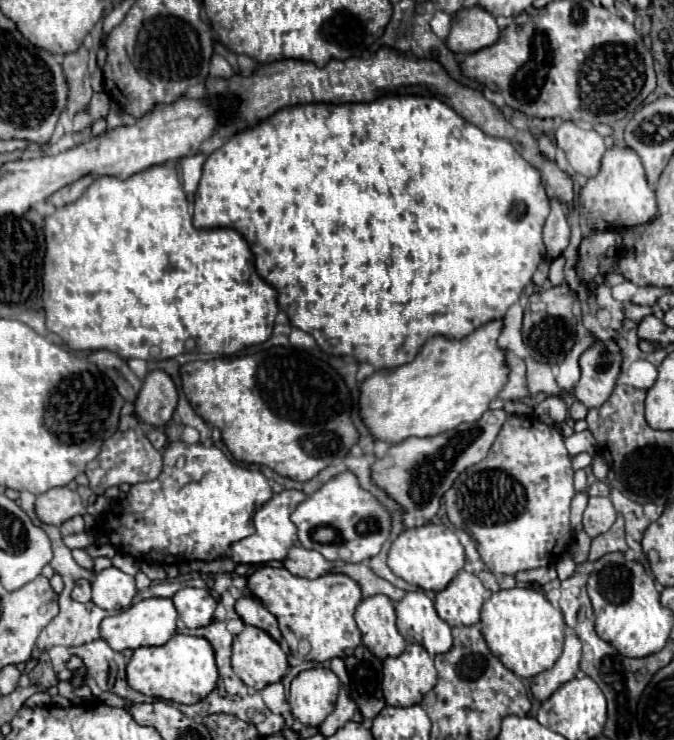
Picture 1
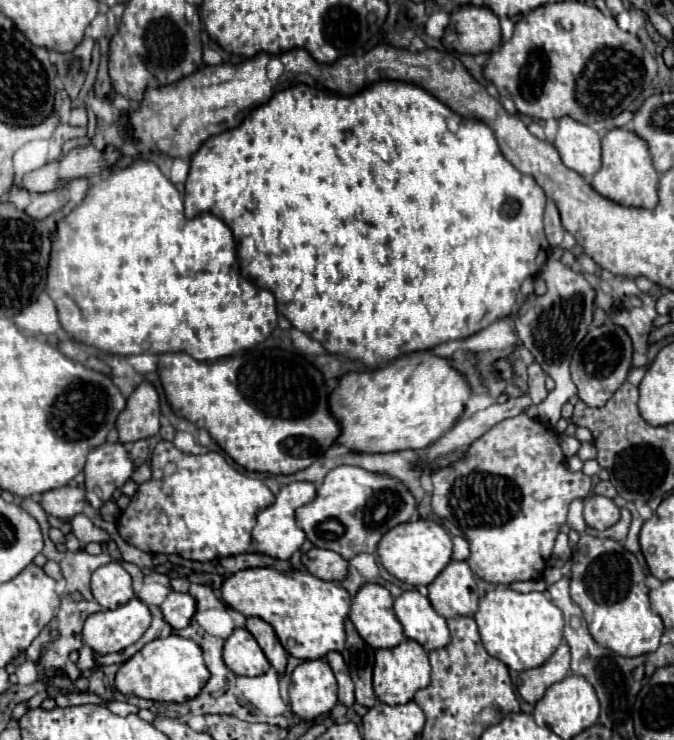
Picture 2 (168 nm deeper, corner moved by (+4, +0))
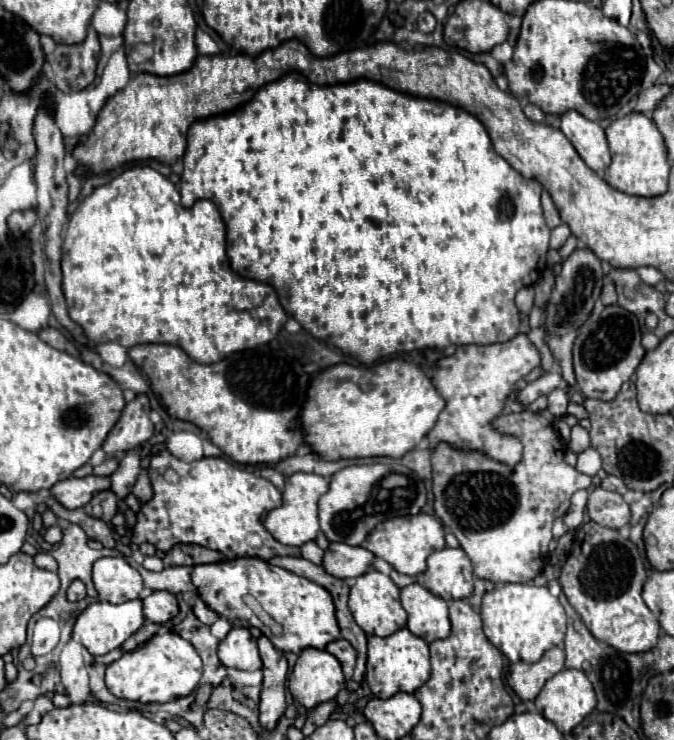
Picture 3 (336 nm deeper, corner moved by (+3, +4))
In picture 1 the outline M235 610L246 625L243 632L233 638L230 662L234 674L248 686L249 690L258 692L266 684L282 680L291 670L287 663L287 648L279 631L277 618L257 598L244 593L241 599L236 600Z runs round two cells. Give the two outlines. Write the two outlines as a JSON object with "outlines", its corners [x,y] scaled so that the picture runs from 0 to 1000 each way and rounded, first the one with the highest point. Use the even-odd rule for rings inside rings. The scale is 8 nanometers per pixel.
{"outlines":[[[[362,801],[358,809],[350,811],[349,824],[362,843],[387,849],[412,870],[423,873],[411,835],[381,808]]],[[[364,845],[358,857],[349,858],[344,869],[344,884],[341,895],[347,911],[361,920],[368,931],[383,935],[404,922],[418,919],[420,914],[429,907],[430,900],[426,896],[426,876],[405,865],[396,854],[378,846]]]]}

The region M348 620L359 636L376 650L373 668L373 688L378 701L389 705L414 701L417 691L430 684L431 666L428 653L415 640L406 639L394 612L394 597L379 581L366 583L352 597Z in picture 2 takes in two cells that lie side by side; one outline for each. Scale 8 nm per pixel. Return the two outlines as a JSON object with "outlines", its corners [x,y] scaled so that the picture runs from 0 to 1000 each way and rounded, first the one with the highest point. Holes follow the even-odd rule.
{"outlines":[[[[562,785],[543,788],[522,807],[516,838],[550,876],[586,876],[602,864],[585,827],[585,807]]],[[[598,864],[586,876],[559,877],[553,903],[553,930],[561,947],[577,953],[614,947],[619,934],[638,924],[639,900],[635,882],[616,865]]]]}

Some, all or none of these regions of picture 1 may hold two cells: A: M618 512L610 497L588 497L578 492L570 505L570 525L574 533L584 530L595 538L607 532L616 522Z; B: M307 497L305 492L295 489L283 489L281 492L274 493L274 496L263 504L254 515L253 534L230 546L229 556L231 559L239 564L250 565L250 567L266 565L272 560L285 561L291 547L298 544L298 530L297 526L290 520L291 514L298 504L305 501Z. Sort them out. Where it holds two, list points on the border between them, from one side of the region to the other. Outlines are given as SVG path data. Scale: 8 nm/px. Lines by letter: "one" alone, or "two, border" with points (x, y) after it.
A: two, border (588, 497), (581, 516), (583, 529)
B: one

